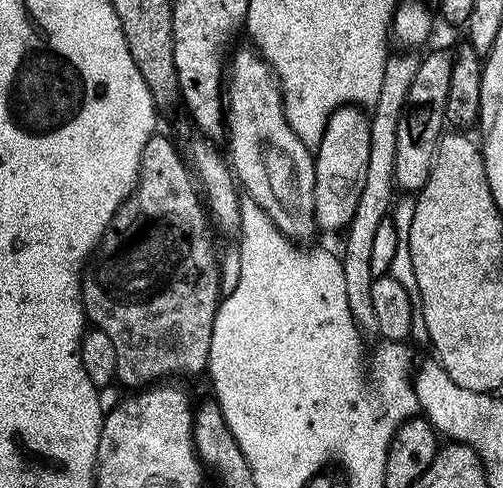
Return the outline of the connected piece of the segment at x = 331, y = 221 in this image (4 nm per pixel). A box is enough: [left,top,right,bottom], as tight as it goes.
[315,108,369,230]

